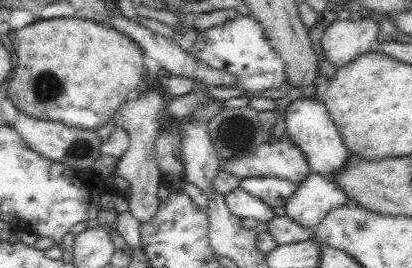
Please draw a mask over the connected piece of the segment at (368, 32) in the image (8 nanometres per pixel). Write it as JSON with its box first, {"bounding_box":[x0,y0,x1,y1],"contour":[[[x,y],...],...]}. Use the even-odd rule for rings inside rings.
{"bounding_box":[320,17,378,68],"contour":[[[363,17],[357,21],[336,19],[324,29],[320,37],[320,49],[326,62],[338,68],[359,55],[372,51],[377,35],[378,26],[372,19]]]}

